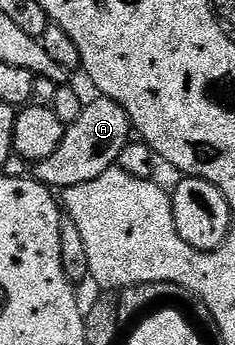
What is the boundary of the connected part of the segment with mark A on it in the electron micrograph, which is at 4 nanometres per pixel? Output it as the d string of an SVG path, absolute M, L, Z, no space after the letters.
M96 97L93 103L89 102L85 106L78 121L65 126L64 136L58 149L54 149L50 157L41 159L35 164L34 177L49 189L63 189L82 185L86 181L94 181L94 177L102 177L102 173L117 166L122 149L130 142L133 135L128 114L114 101Z

